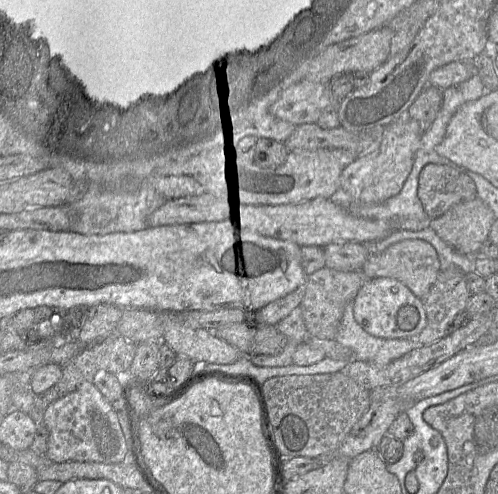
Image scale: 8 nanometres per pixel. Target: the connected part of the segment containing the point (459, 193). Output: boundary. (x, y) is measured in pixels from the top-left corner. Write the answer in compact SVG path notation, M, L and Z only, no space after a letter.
M427 164L419 177L417 195L432 220L459 203L476 199L477 190L474 181L461 169Z

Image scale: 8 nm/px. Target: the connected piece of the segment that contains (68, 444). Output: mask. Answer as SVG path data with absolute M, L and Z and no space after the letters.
M83 382L78 388L52 402L43 411L44 426L48 430L45 456L53 463L88 461L121 463L127 454L125 439L118 416L93 382Z

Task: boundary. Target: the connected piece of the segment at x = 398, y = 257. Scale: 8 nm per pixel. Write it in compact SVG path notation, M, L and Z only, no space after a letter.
M408 239L396 242L380 253L371 253L361 271L367 279L388 277L406 285L412 293L425 299L440 272L440 261L435 248L422 239Z

